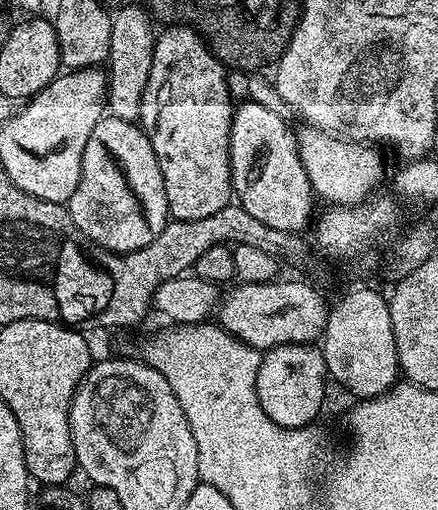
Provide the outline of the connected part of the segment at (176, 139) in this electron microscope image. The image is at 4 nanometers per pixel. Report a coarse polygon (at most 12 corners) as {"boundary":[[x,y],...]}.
{"boundary":[[186,24],[155,37],[138,123],[169,217],[229,204],[229,73]]}

